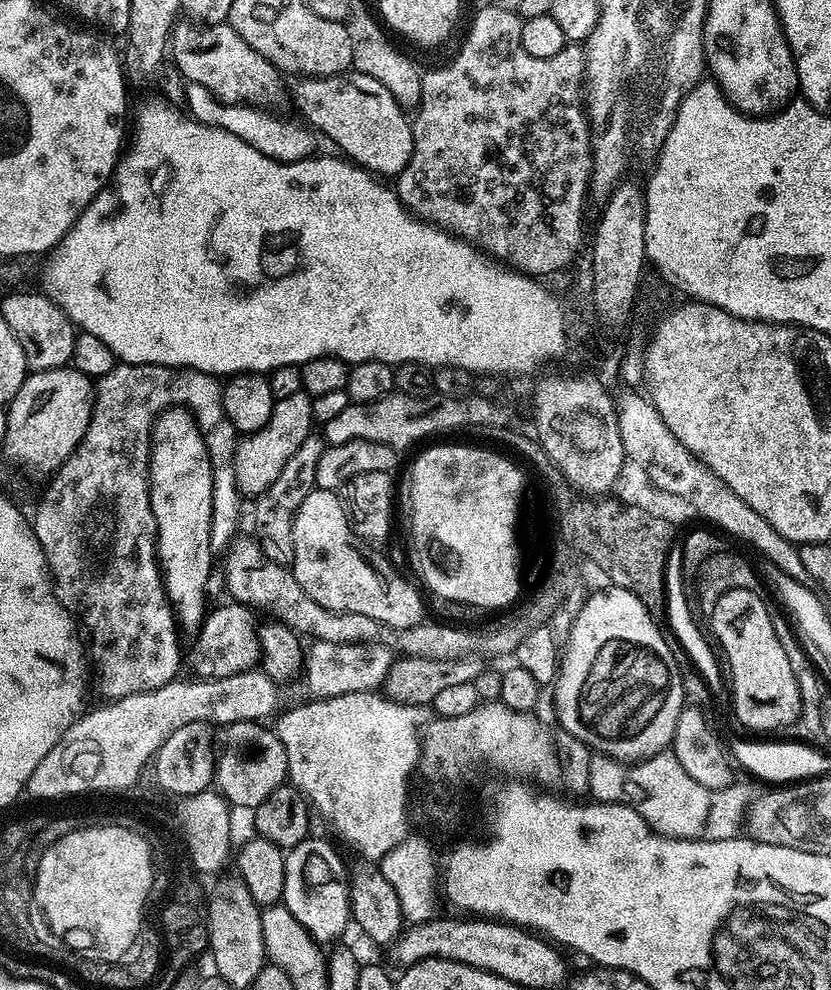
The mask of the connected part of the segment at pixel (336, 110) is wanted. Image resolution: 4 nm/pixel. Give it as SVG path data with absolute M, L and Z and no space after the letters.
M349 70L336 76L304 78L297 84L300 85L296 88L296 102L317 133L324 132L325 138L333 140L353 164L381 177L400 175L410 162L412 126L409 117L404 117L405 109L382 82L363 72Z

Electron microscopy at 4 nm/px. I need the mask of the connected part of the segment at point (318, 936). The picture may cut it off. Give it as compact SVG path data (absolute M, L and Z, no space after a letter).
M306 839L298 846L287 849L284 865L286 866L286 882L284 883L283 907L288 908L290 914L294 914L294 918L298 918L298 922L302 922L302 926L311 934L313 940L317 942L335 941L337 939L335 936L347 924L350 924L350 901L348 899L350 876L346 868L344 872L344 864L340 861L335 846L327 844L324 840Z

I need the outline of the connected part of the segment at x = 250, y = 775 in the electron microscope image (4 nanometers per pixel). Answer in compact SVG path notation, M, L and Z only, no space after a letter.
M243 720L223 729L214 780L219 792L231 805L255 810L289 779L286 750L275 731L264 726L254 720Z

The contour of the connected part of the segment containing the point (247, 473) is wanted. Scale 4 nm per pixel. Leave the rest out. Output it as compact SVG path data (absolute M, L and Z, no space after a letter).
M301 390L298 394L289 394L286 399L288 404L282 404L277 400L273 403L272 409L276 411L276 416L284 416L284 420L288 420L288 428L284 428L284 424L276 424L276 428L272 428L272 432L264 432L264 436L258 436L255 432L241 435L240 441L236 444L236 453L230 457L236 475L237 489L245 497L259 498L263 495L278 478L278 474L282 474L282 466L286 466L284 456L288 456L288 452L293 452L292 448L298 450L296 444L302 446L306 438L313 435L312 397Z

